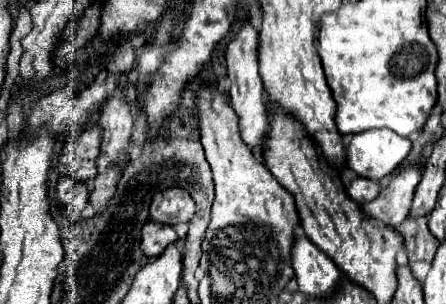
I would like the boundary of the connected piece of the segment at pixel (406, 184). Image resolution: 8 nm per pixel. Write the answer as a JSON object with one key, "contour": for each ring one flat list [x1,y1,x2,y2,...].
{"contour":[[418,157,412,165,402,169,390,183,380,191,380,195,372,201,362,205,364,213,368,213,374,219,384,221,390,227,400,225,408,213,410,213,410,203,414,197,414,189,420,183,422,177,422,165,424,159]]}

